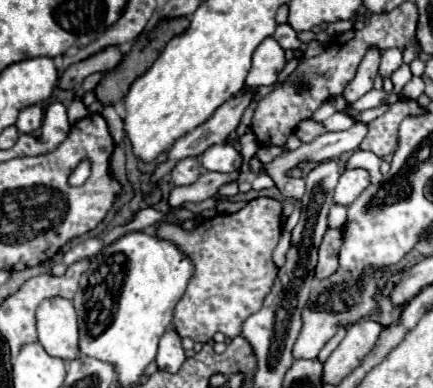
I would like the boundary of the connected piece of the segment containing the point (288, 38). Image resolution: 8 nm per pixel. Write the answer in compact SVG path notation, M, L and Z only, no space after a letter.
M281 24L281 26L277 26L273 38L281 44L283 50L297 50L297 48L303 44L303 42L299 40L297 32L295 32L289 24Z

